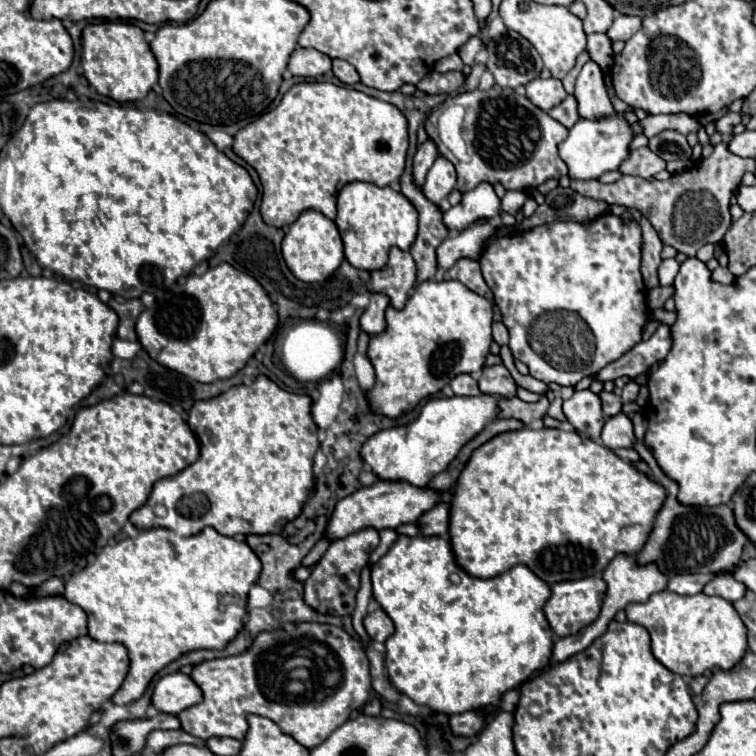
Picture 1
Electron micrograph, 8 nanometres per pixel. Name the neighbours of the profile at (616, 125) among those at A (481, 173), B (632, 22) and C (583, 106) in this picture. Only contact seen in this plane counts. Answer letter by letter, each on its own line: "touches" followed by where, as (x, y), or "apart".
A: touches (559, 155)
B: apart
C: touches (597, 117)

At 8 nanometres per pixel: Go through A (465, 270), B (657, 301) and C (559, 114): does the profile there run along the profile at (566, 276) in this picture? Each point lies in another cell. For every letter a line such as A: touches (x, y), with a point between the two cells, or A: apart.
A: touches (485, 281)
B: touches (647, 301)
C: apart

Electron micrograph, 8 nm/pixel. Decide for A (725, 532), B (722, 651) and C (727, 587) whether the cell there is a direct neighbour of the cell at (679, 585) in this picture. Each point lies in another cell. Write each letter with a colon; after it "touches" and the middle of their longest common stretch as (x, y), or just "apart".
A: touches (691, 573)
B: touches (681, 593)
C: touches (708, 582)

